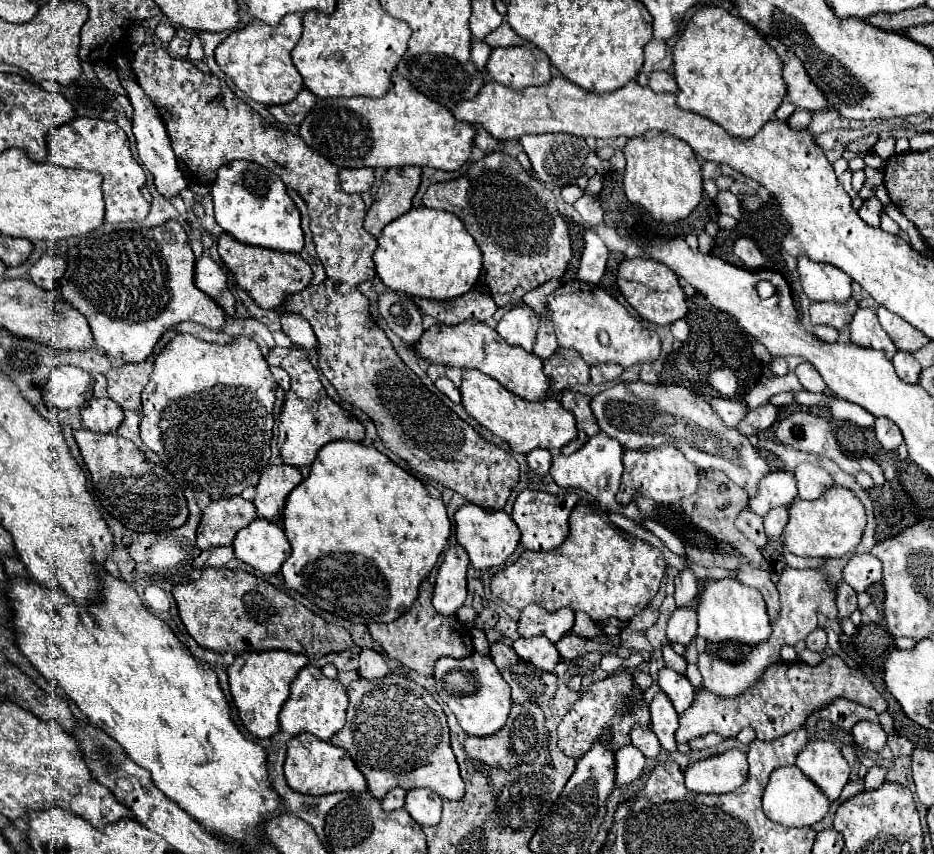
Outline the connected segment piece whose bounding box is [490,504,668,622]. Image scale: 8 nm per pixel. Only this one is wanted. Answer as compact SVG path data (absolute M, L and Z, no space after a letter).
M578 504L570 516L570 534L558 548L548 552L524 550L514 564L492 576L490 588L494 596L516 610L538 604L546 610L582 610L594 622L608 618L630 620L656 596L667 567L656 546L612 524L608 514L596 504Z

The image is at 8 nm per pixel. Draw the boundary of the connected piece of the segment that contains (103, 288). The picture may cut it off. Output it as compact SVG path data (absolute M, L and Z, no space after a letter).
M168 220L154 228L84 236L68 248L68 270L60 280L60 292L66 302L88 318L98 348L104 348L108 356L122 358L124 362L144 362L154 352L160 336L180 322L192 320L212 330L222 328L226 320L222 306L216 306L208 294L202 294L202 290L194 286L194 262L188 234L178 220Z

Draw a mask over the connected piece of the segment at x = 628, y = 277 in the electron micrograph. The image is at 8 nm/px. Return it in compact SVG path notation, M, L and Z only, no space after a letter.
M632 258L624 260L618 266L618 288L624 294L626 302L648 322L652 324L672 324L680 318L686 316L688 306L686 306L686 294L684 288L678 282L678 276L674 270L670 270L666 264L660 264L650 258Z

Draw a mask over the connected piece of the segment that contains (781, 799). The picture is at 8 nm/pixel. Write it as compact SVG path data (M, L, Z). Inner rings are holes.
M784 766L778 768L770 774L770 782L764 790L764 798L762 798L762 808L764 814L774 820L776 824L782 826L812 826L816 822L820 822L828 810L830 810L832 800L826 798L826 794L822 794L822 790L818 790L818 786L814 786L814 782L810 782L810 778L806 778L798 766Z

